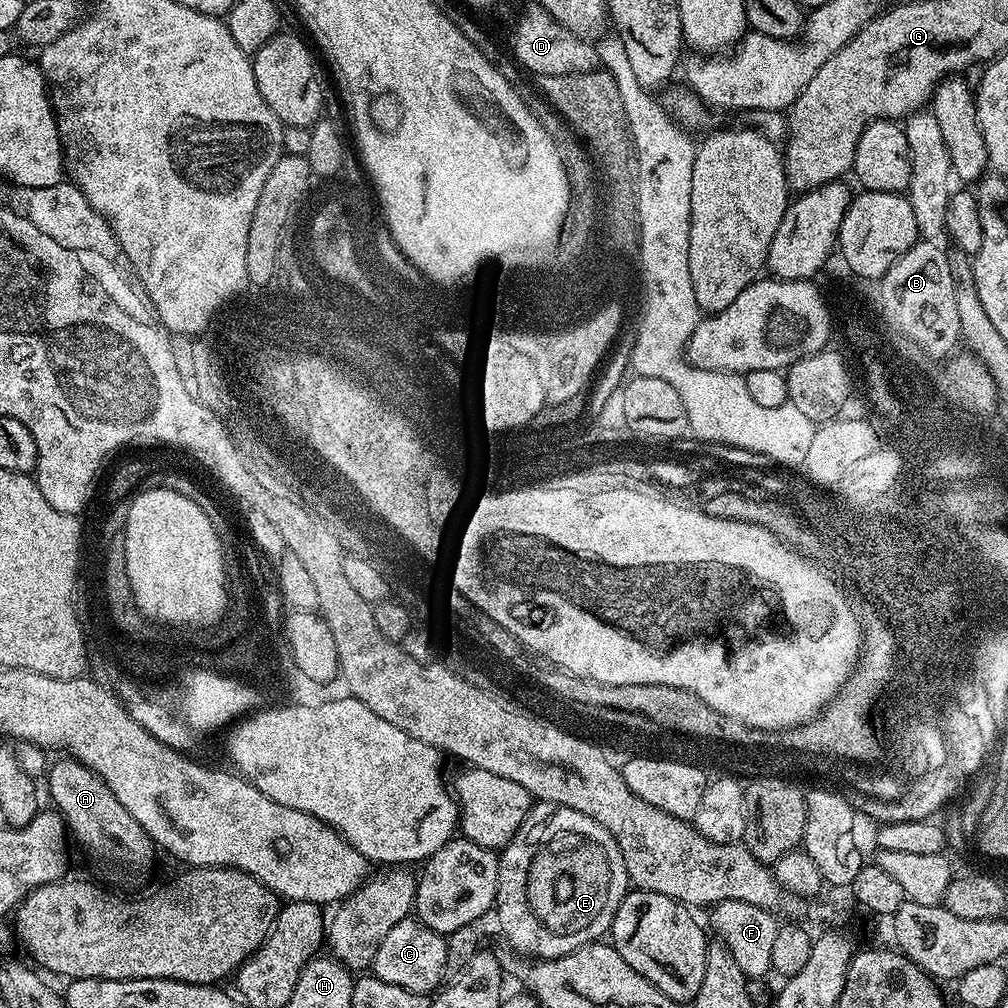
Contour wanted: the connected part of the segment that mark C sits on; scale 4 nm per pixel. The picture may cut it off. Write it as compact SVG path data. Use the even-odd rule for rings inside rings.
M407 918L398 922L378 946L377 953L370 965L371 975L378 977L382 982L390 982L402 986L411 992L432 994L441 987L446 973L446 946L447 939L424 925L420 919Z

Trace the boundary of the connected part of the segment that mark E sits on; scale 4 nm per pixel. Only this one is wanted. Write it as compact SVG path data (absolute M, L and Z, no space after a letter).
M543 802L533 803L531 815L531 819L516 831L516 836L511 844L505 846L499 853L500 869L498 870L498 878L500 881L496 891L494 913L496 912L497 918L500 919L500 928L508 935L509 942L520 951L517 953L536 960L558 959L559 956L568 955L572 951L579 950L585 944L599 941L611 929L614 914L630 891L630 881L616 840L605 828L598 826L598 822L594 822L594 818L586 818L586 814L582 814L578 810L570 810L561 804L545 804Z

